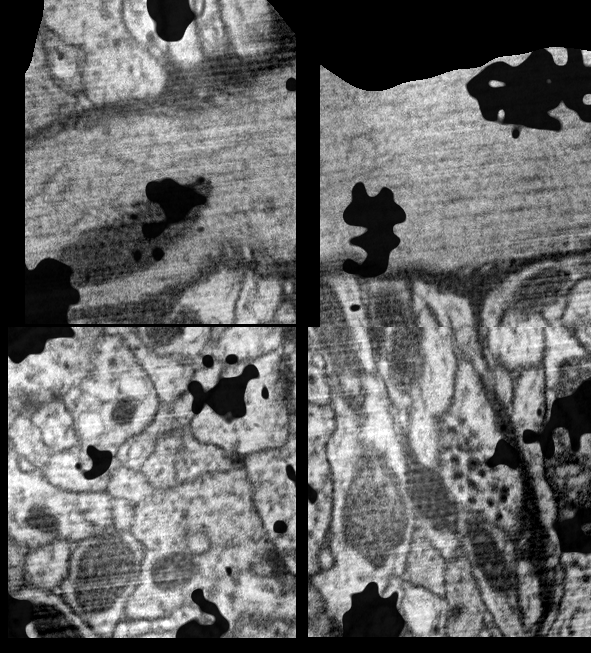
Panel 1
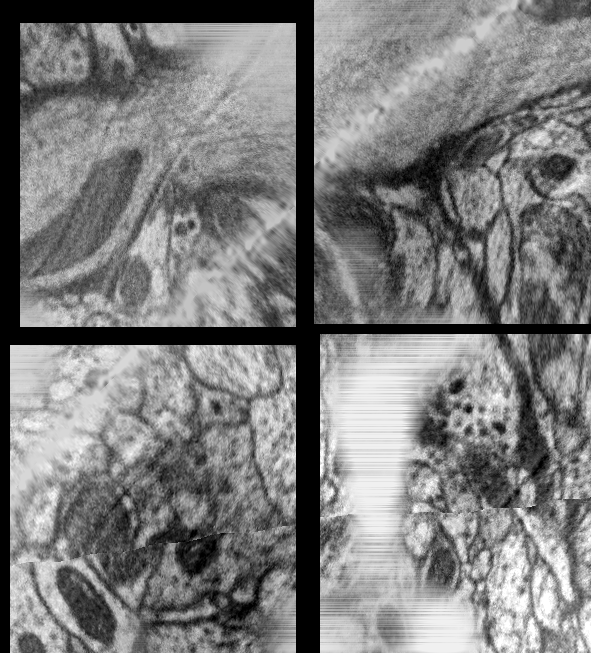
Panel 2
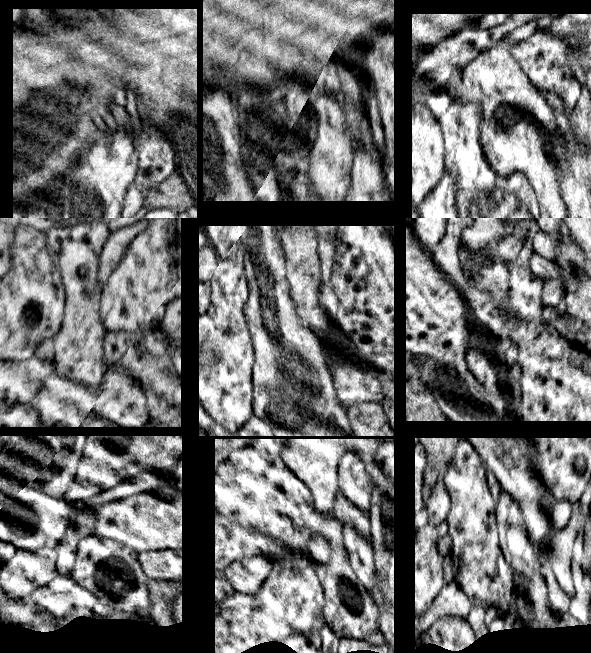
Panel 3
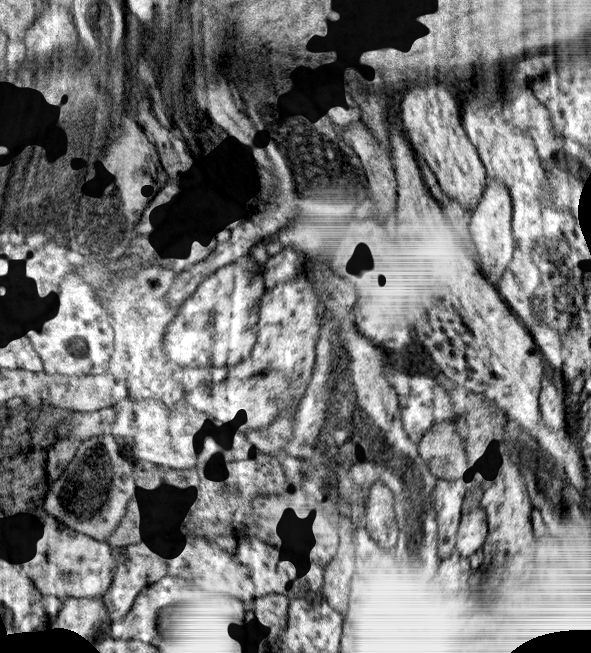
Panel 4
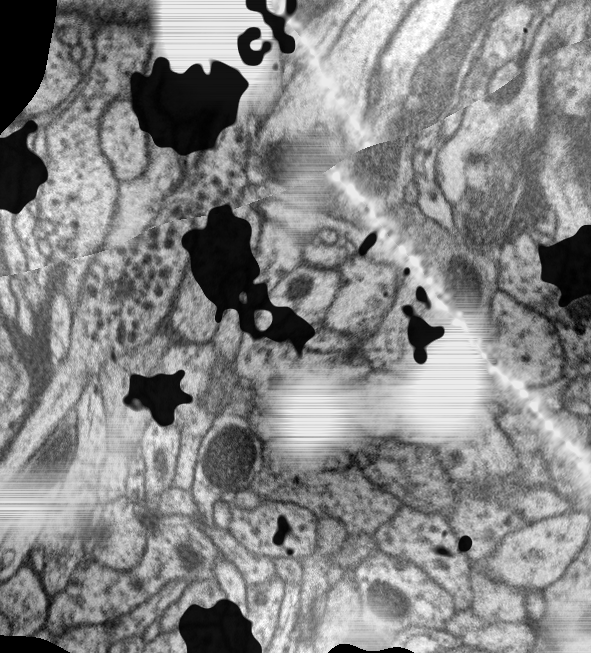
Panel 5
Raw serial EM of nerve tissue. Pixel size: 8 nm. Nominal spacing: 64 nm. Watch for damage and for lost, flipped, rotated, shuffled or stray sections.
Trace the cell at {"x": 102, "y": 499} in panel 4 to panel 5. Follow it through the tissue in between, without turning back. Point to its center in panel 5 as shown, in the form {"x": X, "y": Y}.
{"x": 479, "y": 457}

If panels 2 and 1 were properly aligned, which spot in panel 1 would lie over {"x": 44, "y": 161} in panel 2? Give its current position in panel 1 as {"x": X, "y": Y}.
{"x": 95, "y": 172}

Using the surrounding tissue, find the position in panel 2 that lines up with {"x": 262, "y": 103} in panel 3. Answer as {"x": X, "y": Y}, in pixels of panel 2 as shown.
{"x": 345, "y": 184}

